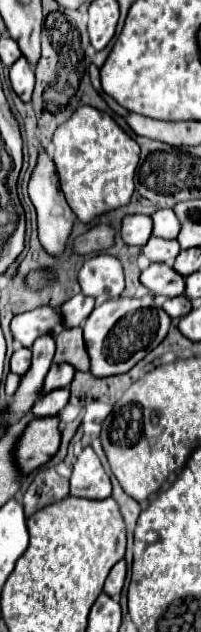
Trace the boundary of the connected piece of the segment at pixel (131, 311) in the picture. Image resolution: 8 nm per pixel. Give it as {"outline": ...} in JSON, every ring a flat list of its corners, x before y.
{"outline":[[150,294,144,298,106,300,92,310,86,324,82,326,86,352,90,356,90,374,96,378,126,374,164,340,168,328,170,316,154,302]]}

